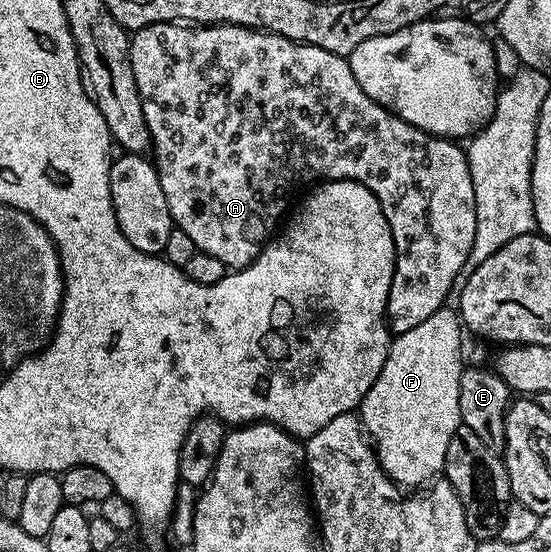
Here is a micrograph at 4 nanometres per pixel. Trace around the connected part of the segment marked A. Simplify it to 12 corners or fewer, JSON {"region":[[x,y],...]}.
{"region":[[233,24],[128,49],[173,225],[230,270],[299,184],[357,180],[386,323],[474,246],[465,149],[345,57]]}

